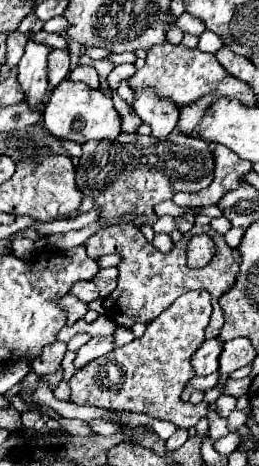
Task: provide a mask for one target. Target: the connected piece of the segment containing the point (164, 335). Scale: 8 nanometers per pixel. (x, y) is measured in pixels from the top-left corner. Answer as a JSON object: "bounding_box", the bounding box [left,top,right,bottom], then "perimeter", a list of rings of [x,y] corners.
{"bounding_box":[69,291,211,429],"perimeter":[[[189,291],[181,295],[169,309],[165,309],[157,319],[153,319],[147,325],[147,331],[143,337],[133,339],[129,345],[119,347],[111,351],[109,355],[103,355],[101,359],[93,359],[93,363],[87,363],[85,367],[77,369],[73,377],[69,379],[71,403],[145,413],[149,417],[171,421],[181,429],[195,427],[201,417],[207,417],[209,405],[207,403],[197,403],[197,405],[183,403],[181,393],[187,387],[189,379],[195,375],[191,367],[191,357],[197,351],[197,347],[205,341],[205,327],[209,323],[209,315],[211,315],[211,295],[207,295],[205,291]]]}

